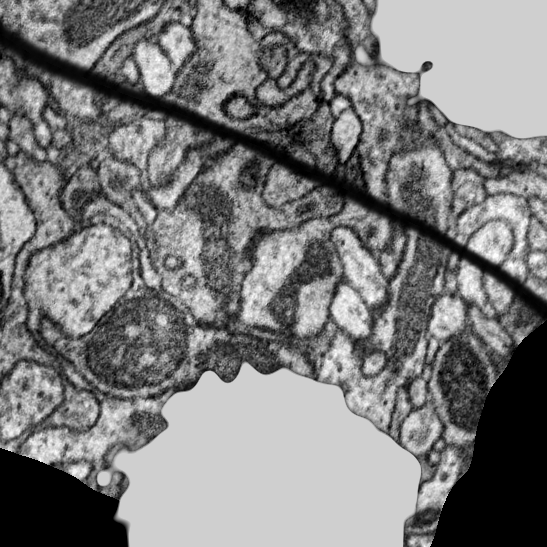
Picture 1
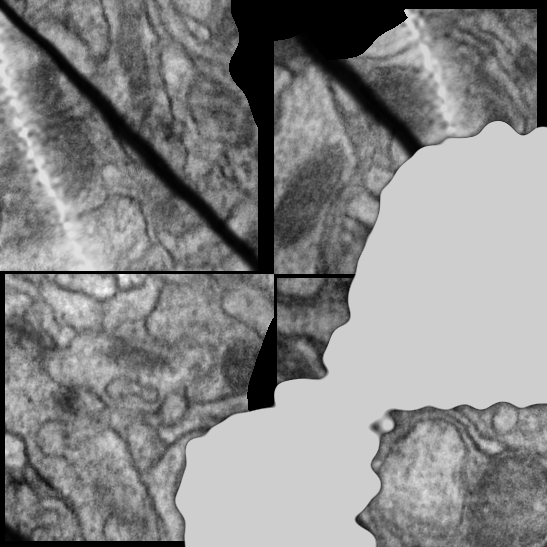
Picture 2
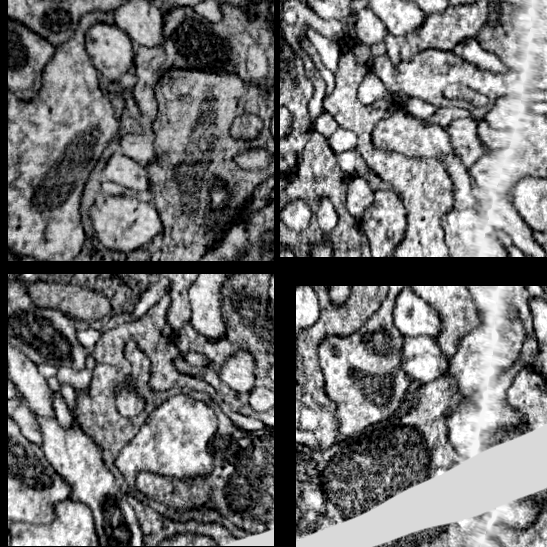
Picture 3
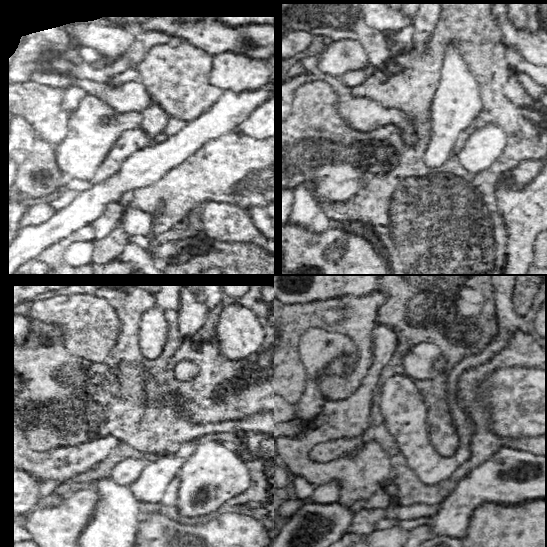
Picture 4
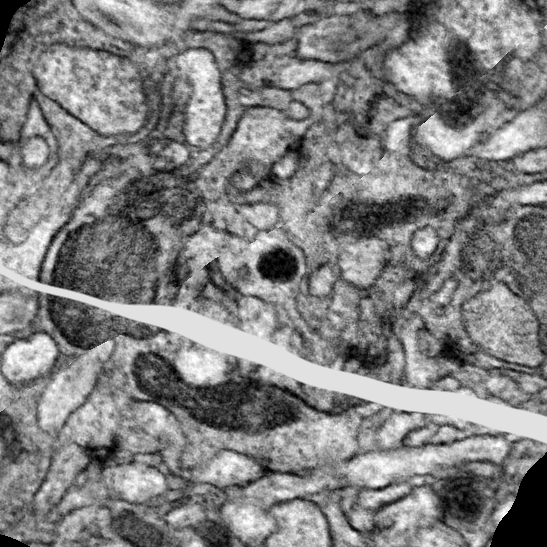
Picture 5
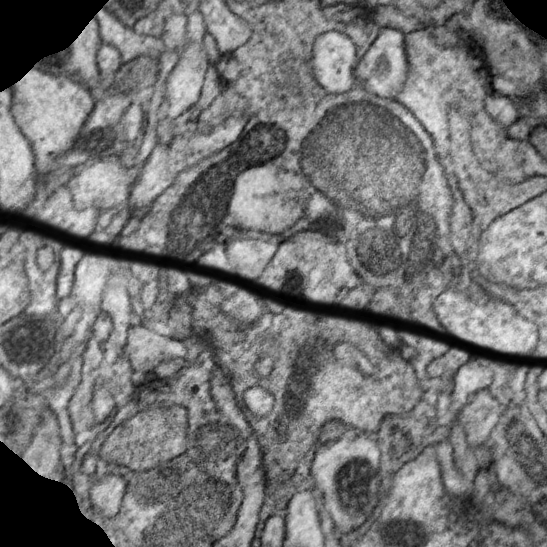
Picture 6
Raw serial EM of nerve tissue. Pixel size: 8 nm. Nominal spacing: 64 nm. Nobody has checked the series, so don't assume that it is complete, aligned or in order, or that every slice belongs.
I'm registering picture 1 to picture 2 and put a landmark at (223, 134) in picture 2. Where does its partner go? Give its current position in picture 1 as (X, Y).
(455, 409)

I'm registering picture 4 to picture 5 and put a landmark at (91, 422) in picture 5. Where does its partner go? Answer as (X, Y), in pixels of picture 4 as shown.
(416, 89)

